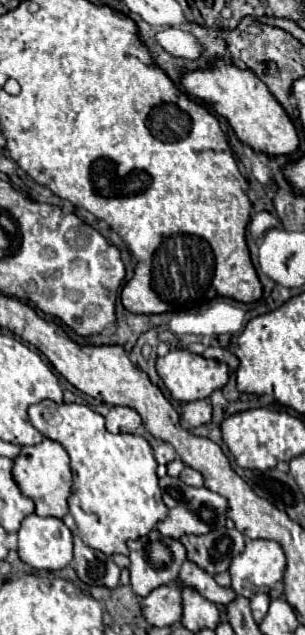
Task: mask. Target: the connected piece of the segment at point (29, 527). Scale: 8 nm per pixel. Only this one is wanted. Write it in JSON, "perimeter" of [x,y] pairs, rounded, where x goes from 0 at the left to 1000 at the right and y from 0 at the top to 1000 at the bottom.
{"perimeter":[[[108,808],[69,824],[56,868],[121,899],[193,899],[239,880],[239,846],[207,817]]]}

